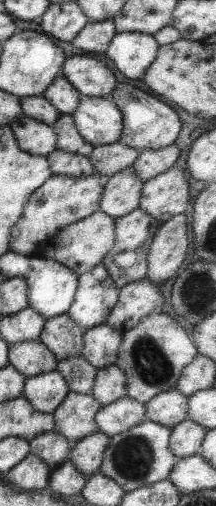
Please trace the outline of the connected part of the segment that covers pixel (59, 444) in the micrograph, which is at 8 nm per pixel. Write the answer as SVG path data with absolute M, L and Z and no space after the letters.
M46 432L33 437L29 442L30 453L51 469L59 467L69 453L69 443L66 437L56 432Z

